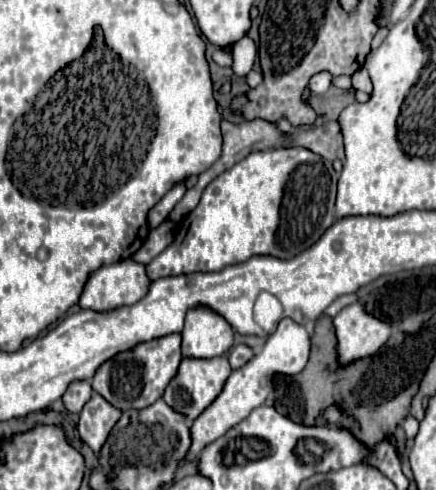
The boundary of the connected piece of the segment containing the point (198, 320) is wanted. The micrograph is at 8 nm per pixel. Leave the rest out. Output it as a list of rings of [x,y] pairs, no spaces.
[[[194,306],[182,330],[182,356],[216,358],[234,346],[234,328],[208,306]]]

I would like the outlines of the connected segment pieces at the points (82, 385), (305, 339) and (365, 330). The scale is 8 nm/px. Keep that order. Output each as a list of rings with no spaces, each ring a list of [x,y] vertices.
[[[74,380],[68,386],[68,390],[62,396],[62,400],[64,400],[64,406],[66,406],[68,412],[80,412],[90,396],[92,396],[90,382],[88,380]]]
[[[284,318],[278,324],[278,330],[268,336],[262,352],[256,354],[252,358],[252,362],[248,362],[248,366],[234,370],[230,374],[230,378],[226,380],[222,392],[216,396],[216,400],[192,422],[190,434],[194,434],[194,436],[192,436],[188,456],[182,464],[196,460],[208,444],[212,444],[216,438],[224,436],[232,426],[240,424],[254,408],[262,406],[264,400],[268,398],[268,394],[272,392],[272,376],[274,374],[290,374],[290,376],[298,374],[306,366],[308,354],[310,354],[310,334],[306,332],[304,326],[292,322],[290,318]]]
[[[360,304],[346,306],[338,316],[334,316],[336,328],[336,356],[342,368],[354,364],[360,358],[376,354],[392,334],[392,328],[370,314],[364,314]]]

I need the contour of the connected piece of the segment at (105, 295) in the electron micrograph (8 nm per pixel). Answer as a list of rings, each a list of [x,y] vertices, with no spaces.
[[[122,260],[110,266],[102,266],[92,274],[80,296],[80,306],[90,310],[112,310],[118,306],[136,304],[148,294],[150,278],[146,266]]]

